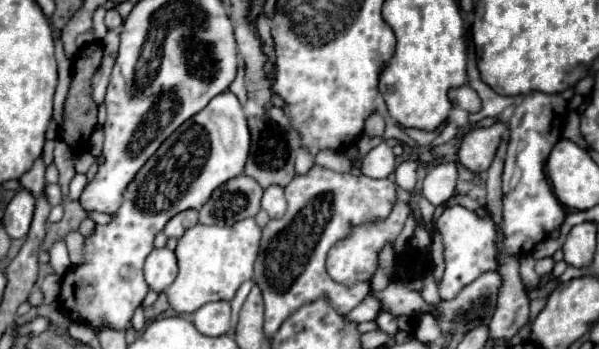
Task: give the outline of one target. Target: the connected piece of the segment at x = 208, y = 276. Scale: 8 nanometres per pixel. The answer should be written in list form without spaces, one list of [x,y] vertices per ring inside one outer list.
[[[255,219],[237,221],[231,227],[195,225],[179,239],[175,255],[179,263],[177,279],[165,289],[169,305],[177,313],[193,313],[211,301],[231,301],[243,281],[253,277],[253,263],[259,253],[261,227]]]

